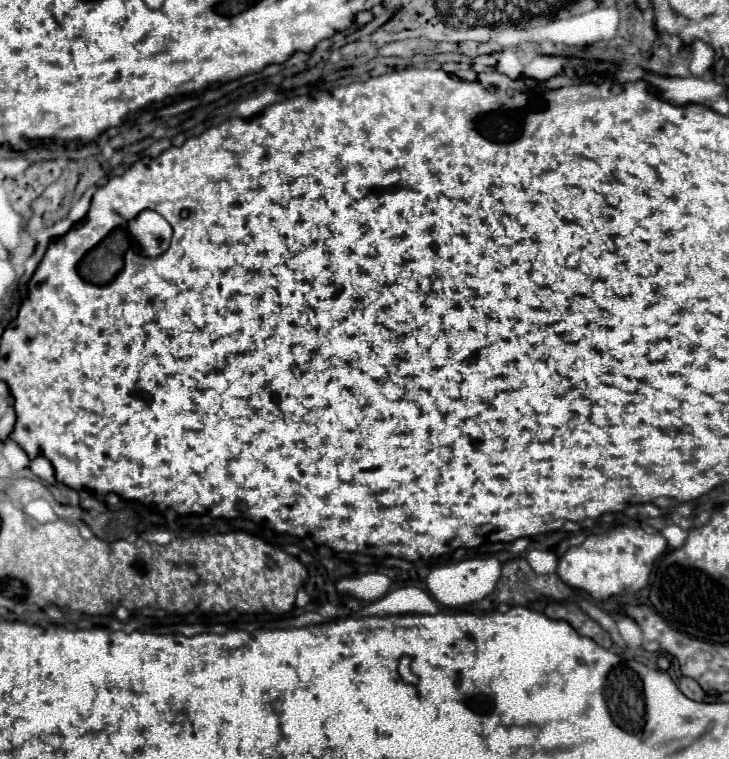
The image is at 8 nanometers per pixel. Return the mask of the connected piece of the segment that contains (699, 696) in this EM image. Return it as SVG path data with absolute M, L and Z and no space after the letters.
M680 678L678 682L678 688L684 696L688 696L690 700L696 700L696 702L702 702L706 698L706 692L696 684L696 680L692 678Z

